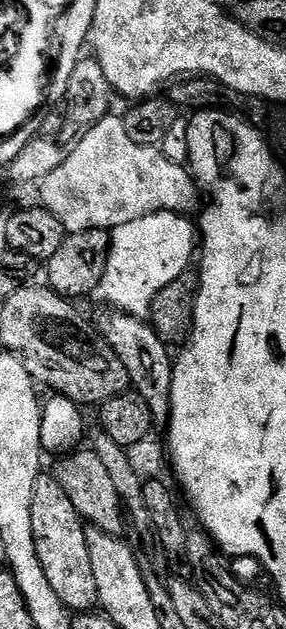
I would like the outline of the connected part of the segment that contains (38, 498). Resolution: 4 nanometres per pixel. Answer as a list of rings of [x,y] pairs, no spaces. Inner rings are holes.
[[[41,473],[38,481],[34,481],[32,516],[38,557],[42,561],[42,569],[46,569],[46,577],[54,593],[58,593],[69,611],[91,612],[98,603],[98,585],[94,581],[94,569],[90,569],[90,549],[86,545],[84,532],[86,523],[52,473]]]

